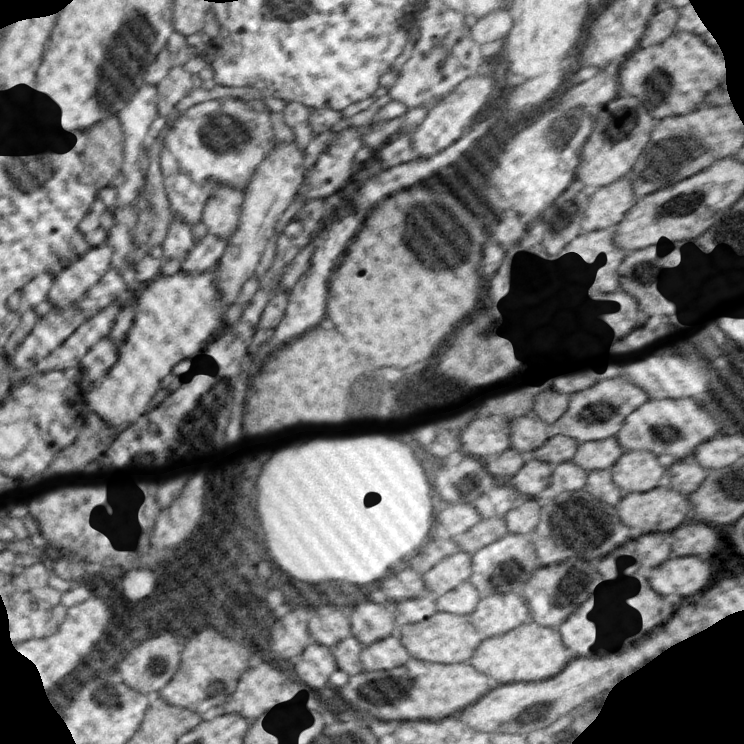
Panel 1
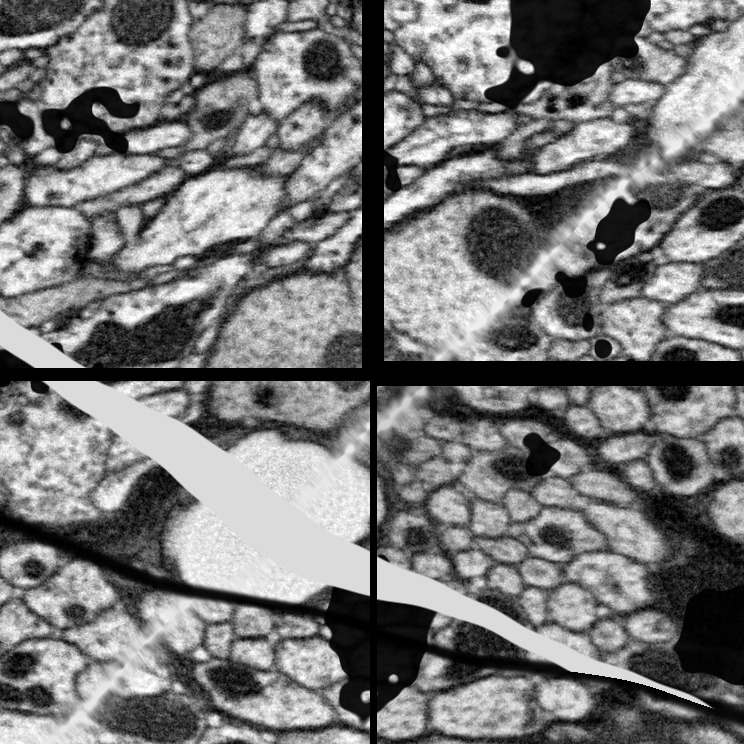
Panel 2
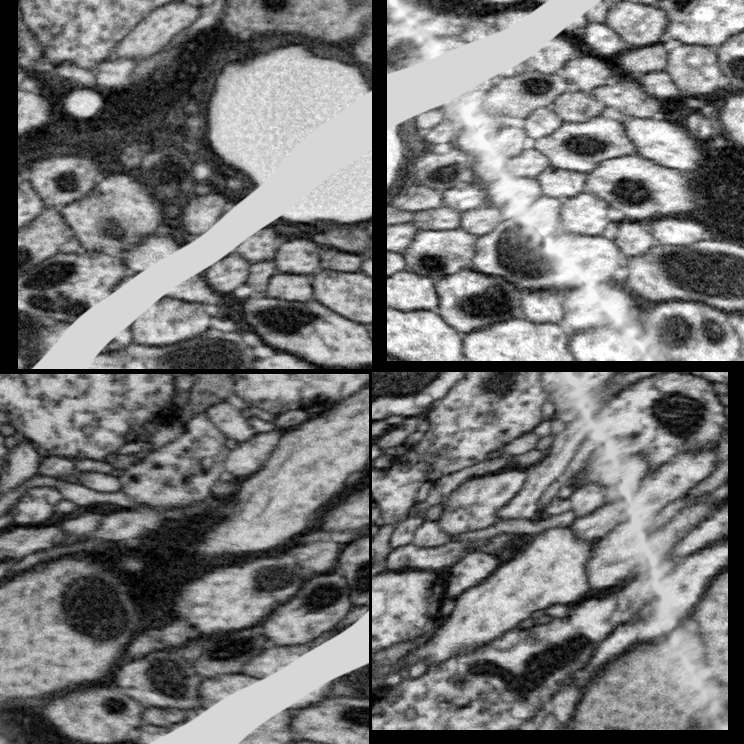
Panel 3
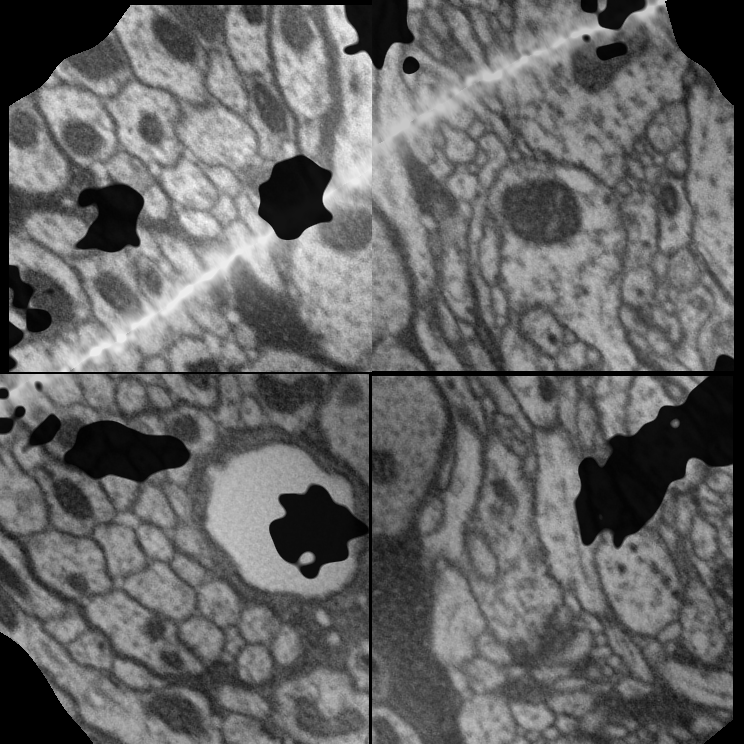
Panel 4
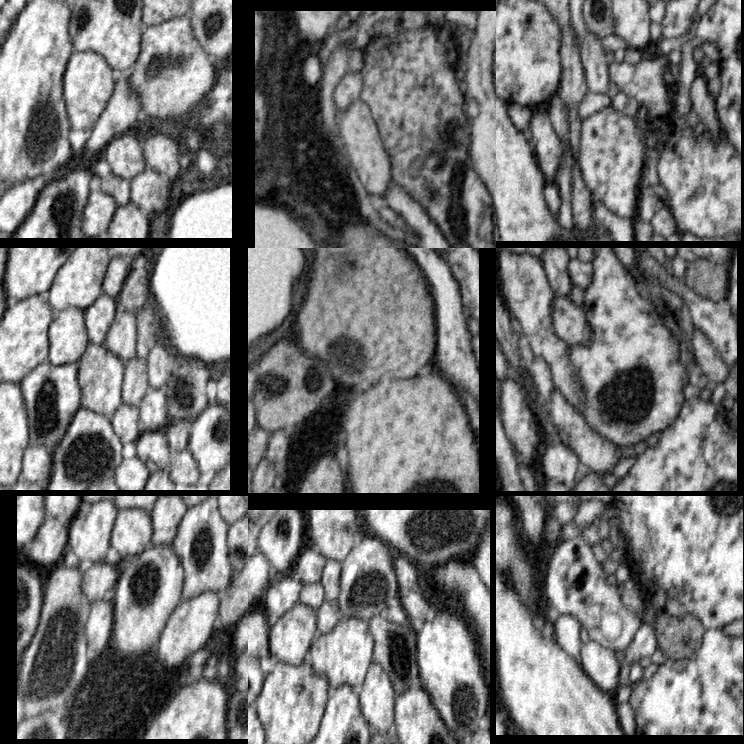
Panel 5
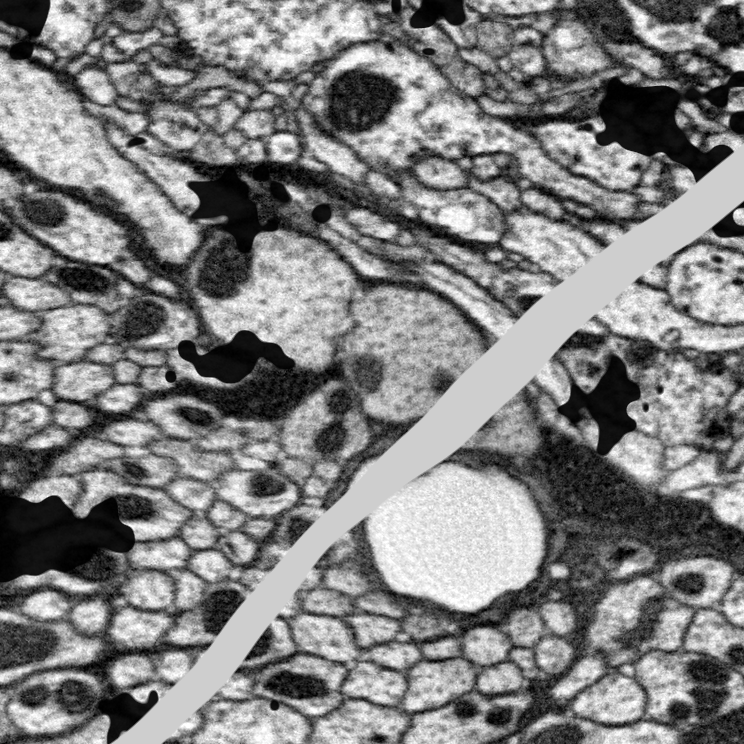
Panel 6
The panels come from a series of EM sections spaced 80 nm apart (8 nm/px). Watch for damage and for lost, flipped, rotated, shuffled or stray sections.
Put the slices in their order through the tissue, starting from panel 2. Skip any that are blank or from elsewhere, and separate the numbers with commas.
2, 1, 3, 5, 6, 4

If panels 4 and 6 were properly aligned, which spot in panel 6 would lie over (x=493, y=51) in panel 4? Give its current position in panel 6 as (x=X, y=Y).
(x=188, y=61)

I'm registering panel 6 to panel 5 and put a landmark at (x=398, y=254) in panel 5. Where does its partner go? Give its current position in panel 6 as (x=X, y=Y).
(x=474, y=328)

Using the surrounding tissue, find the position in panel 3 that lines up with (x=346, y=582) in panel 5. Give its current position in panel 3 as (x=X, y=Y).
(x=172, y=703)

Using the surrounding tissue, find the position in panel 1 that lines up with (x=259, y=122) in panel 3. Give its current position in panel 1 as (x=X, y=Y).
(x=315, y=524)

